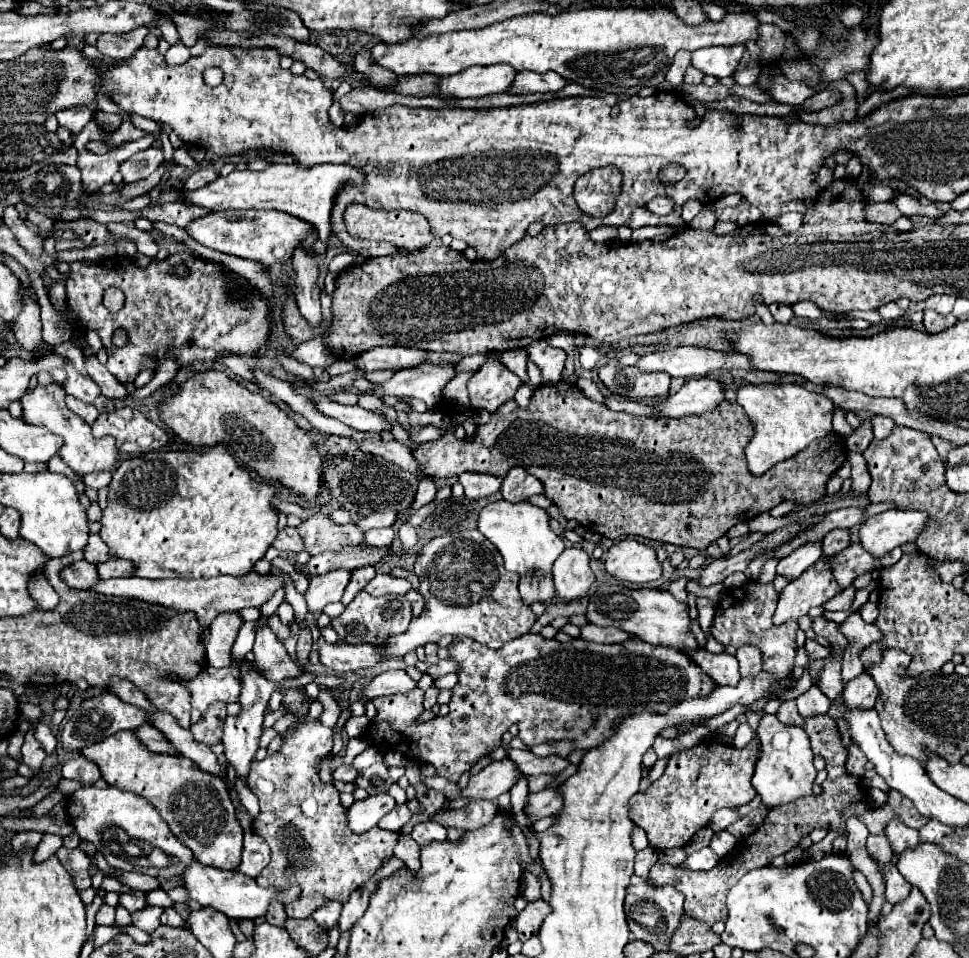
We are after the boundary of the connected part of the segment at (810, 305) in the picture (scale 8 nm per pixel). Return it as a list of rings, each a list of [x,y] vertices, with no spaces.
[[[802,301],[791,306],[794,316],[805,317],[809,319],[819,319],[822,316],[822,310],[813,302]]]

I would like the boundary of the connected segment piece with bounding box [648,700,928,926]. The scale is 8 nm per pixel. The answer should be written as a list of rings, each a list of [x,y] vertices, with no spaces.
[[[786,700],[780,710],[778,710],[778,720],[784,724],[794,724],[794,726],[802,726],[802,730],[808,734],[810,744],[812,744],[812,752],[824,756],[826,760],[826,772],[828,778],[824,780],[822,788],[824,792],[820,796],[810,796],[810,798],[800,798],[800,802],[794,802],[794,806],[778,806],[778,808],[770,808],[764,822],[756,828],[754,834],[746,836],[744,840],[738,842],[738,846],[726,856],[722,858],[712,870],[700,870],[700,872],[692,872],[686,870],[682,866],[670,866],[670,864],[654,864],[650,868],[648,880],[652,880],[654,886],[664,886],[670,884],[676,890],[680,890],[686,896],[686,914],[690,914],[696,920],[706,922],[708,926],[712,926],[714,922],[722,920],[726,922],[728,918],[728,908],[726,908],[726,894],[728,890],[748,872],[748,870],[756,870],[762,866],[768,866],[772,862],[772,858],[786,854],[790,848],[794,848],[794,844],[798,844],[804,836],[808,836],[812,830],[816,828],[824,828],[826,832],[838,832],[842,836],[848,836],[846,830],[846,822],[848,818],[856,816],[860,818],[860,822],[866,824],[868,832],[878,836],[884,834],[886,824],[894,818],[902,820],[906,826],[910,828],[922,828],[928,820],[922,818],[922,814],[918,814],[918,810],[914,810],[914,804],[908,802],[906,796],[898,794],[898,790],[890,790],[888,792],[888,802],[880,808],[872,808],[866,802],[866,792],[860,786],[860,778],[852,776],[846,772],[846,756],[848,750],[842,744],[842,736],[838,732],[838,722],[828,716],[828,714],[818,714],[812,718],[804,718],[798,714],[796,702],[794,700]]]

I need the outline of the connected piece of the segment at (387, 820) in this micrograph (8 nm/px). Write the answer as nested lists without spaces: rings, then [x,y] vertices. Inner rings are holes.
[[[402,804],[402,806],[394,806],[394,808],[382,818],[382,822],[378,822],[378,826],[384,828],[384,830],[398,832],[398,830],[402,830],[404,824],[410,822],[410,818],[412,818],[412,812],[408,810],[406,804]]]

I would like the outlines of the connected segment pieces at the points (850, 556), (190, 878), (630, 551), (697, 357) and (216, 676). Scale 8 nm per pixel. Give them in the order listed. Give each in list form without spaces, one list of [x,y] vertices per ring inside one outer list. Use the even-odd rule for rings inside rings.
[[[850,544],[846,550],[826,558],[830,570],[834,572],[834,578],[838,580],[838,584],[842,588],[848,588],[852,584],[852,580],[868,570],[874,570],[876,566],[884,568],[884,566],[892,566],[902,558],[902,550],[894,548],[890,554],[886,554],[882,560],[874,560],[866,550],[862,550],[860,544]]]
[[[192,862],[186,868],[186,874],[182,876],[184,884],[190,892],[192,900],[198,900],[202,906],[210,906],[222,914],[226,914],[230,920],[238,920],[238,918],[258,918],[264,916],[268,906],[272,902],[280,902],[280,904],[292,904],[294,900],[300,898],[302,890],[298,884],[286,888],[286,890],[276,890],[276,888],[262,888],[256,884],[254,878],[236,872],[236,870],[220,870],[220,868],[210,868],[210,866],[202,866],[200,862]]]
[[[624,538],[616,542],[606,552],[606,570],[622,582],[644,584],[662,576],[662,566],[656,560],[654,548],[636,542],[634,538]]]
[[[684,346],[684,348],[666,350],[666,352],[644,354],[636,362],[636,368],[640,372],[666,372],[674,378],[706,376],[708,372],[716,372],[720,368],[754,370],[754,366],[750,364],[750,358],[742,352],[732,350],[728,354],[728,352],[718,352],[718,350],[700,348],[700,346]]]
[[[230,664],[224,668],[206,666],[196,678],[186,686],[192,692],[192,724],[200,720],[210,702],[234,702],[242,692],[242,670],[240,664]]]

